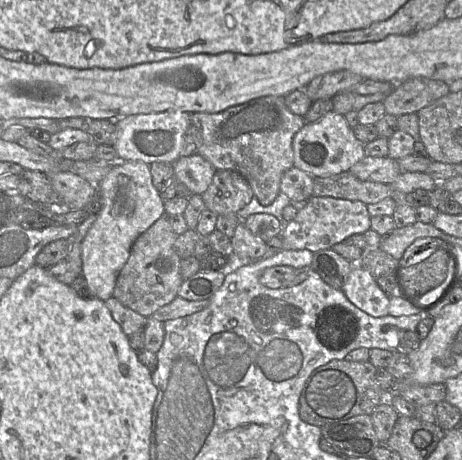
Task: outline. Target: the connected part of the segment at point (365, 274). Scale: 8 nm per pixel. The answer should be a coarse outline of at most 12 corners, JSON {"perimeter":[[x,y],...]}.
{"perimeter":[[353,264],[342,291],[373,317],[389,315],[390,296]]}

